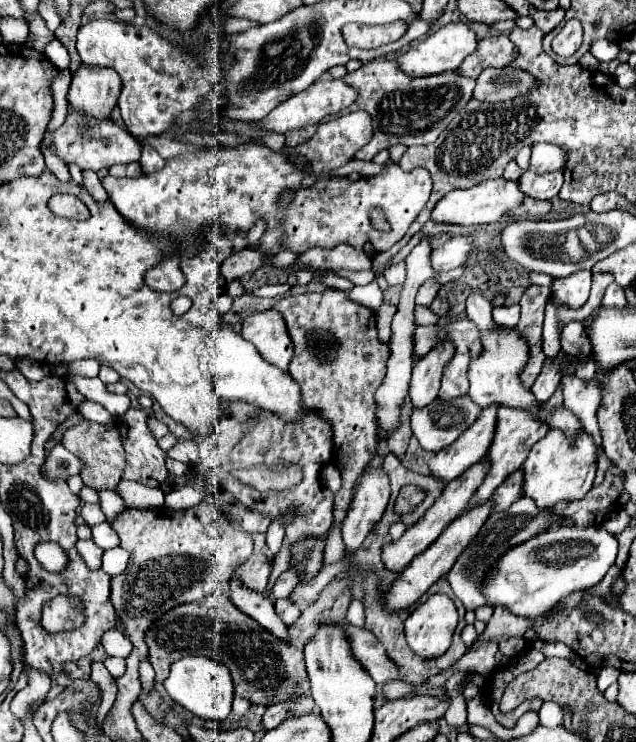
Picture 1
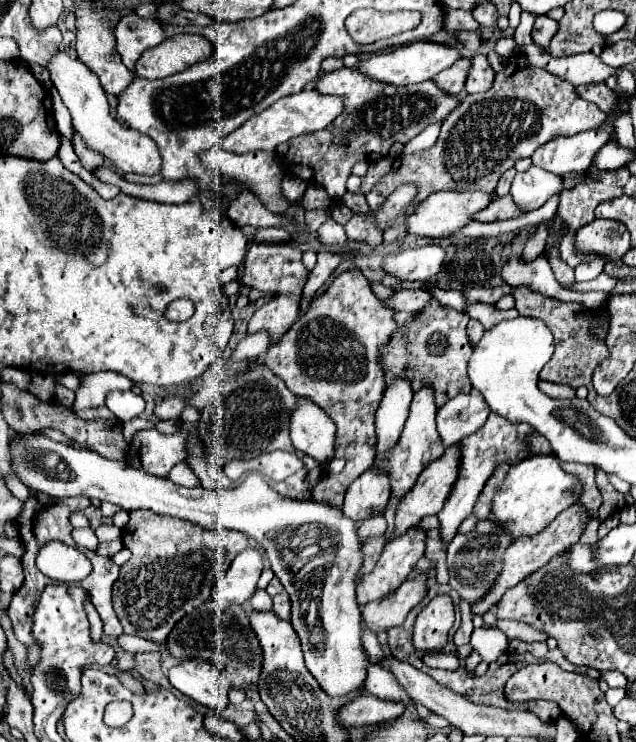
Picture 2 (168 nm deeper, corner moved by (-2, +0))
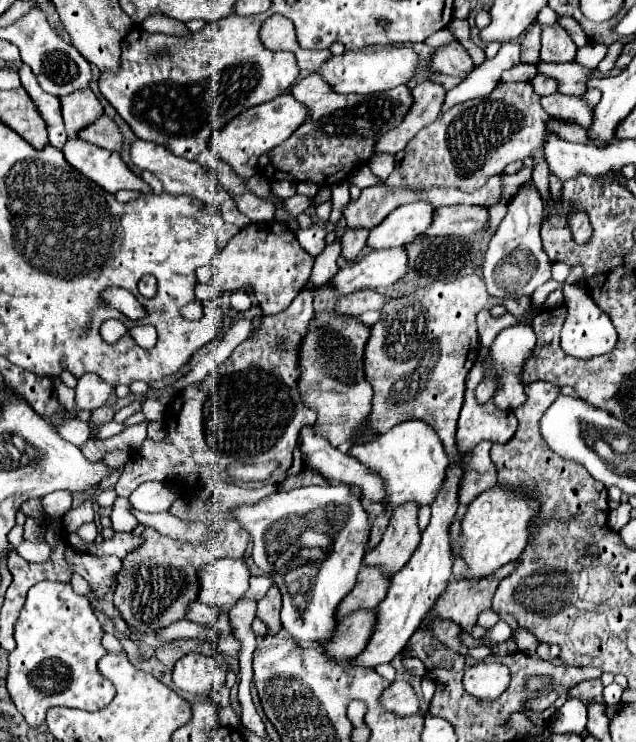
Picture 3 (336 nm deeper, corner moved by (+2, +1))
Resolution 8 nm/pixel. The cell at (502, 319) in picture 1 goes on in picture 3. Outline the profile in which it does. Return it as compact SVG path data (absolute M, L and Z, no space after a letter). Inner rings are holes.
M482 310L478 314L478 330L480 330L480 344L482 346L492 346L494 338L500 334L500 330L514 326L518 320L512 314L504 314L502 318L492 318L490 312Z

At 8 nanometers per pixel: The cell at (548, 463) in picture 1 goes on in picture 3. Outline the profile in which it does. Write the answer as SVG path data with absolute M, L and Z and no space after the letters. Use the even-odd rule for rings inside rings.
M500 490L482 492L468 506L460 520L460 538L452 542L452 554L466 562L462 578L486 578L504 564L514 562L520 556L520 550L524 550L524 542L528 542L528 518L532 518L532 504L528 498L512 498L512 494L500 494Z

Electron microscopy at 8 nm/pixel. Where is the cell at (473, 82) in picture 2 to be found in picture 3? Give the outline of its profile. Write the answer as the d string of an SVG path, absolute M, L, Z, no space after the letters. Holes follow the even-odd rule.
M458 42L440 46L430 60L430 72L440 72L448 76L468 76L472 68L474 66L468 52Z

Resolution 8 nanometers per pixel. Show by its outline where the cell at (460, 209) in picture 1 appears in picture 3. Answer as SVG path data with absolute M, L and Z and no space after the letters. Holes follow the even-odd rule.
M424 202L404 204L392 210L378 226L370 230L366 246L370 246L372 250L406 246L416 236L424 234L424 230L432 222L432 214L434 214L434 208Z

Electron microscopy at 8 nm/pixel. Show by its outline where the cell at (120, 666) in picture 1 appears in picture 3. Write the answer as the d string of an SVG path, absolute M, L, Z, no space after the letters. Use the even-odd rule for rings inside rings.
M38 582L30 588L22 614L16 622L16 650L8 656L8 694L14 700L18 712L26 718L30 726L40 726L46 718L46 710L52 706L68 706L82 710L100 710L108 706L115 696L115 687L98 672L100 654L104 648L100 644L104 630L94 616L90 602L86 596L80 596L72 590L70 584L64 582Z

